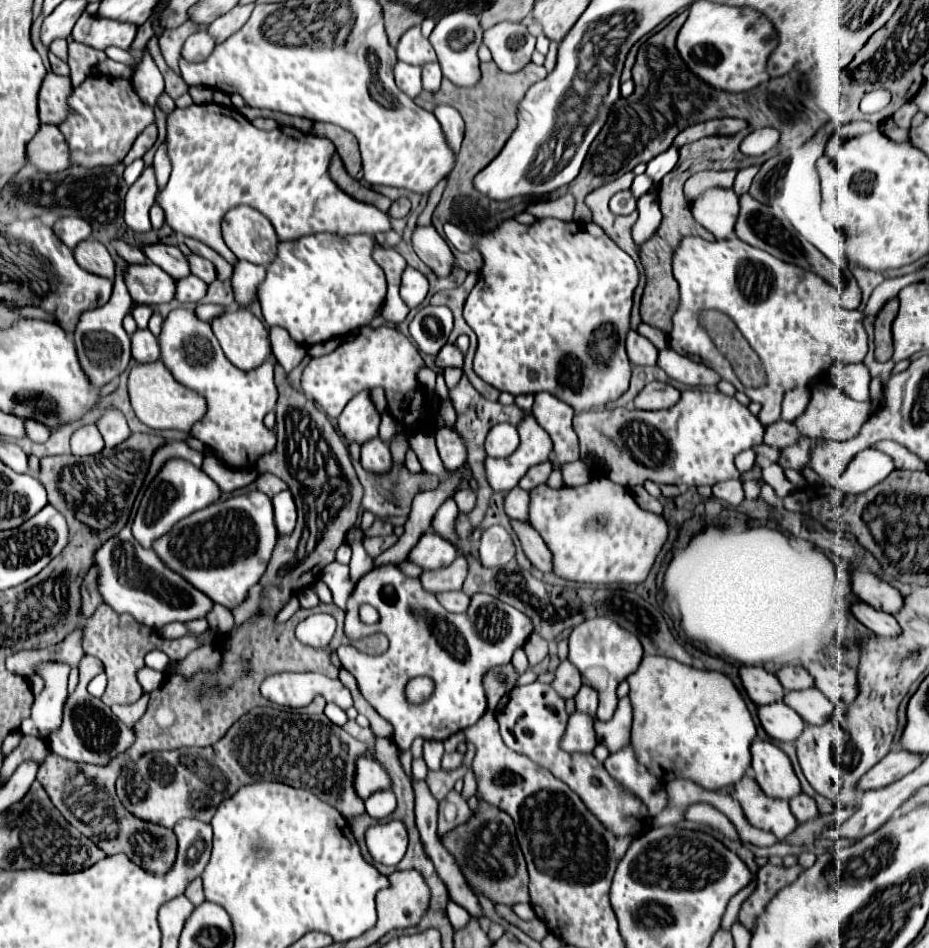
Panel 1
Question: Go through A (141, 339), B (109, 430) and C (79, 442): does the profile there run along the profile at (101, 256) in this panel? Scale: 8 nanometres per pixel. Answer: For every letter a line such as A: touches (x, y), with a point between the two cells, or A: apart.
A: apart
B: apart
C: apart

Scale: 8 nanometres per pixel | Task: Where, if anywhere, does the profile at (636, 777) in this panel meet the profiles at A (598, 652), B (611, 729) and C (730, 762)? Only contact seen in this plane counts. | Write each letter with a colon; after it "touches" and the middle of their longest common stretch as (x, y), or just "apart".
A: apart
B: touches (620, 749)
C: touches (640, 762)

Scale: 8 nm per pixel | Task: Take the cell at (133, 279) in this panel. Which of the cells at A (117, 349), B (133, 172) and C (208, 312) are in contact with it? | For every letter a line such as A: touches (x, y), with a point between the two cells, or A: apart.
A: touches (126, 285)
B: apart
C: apart

